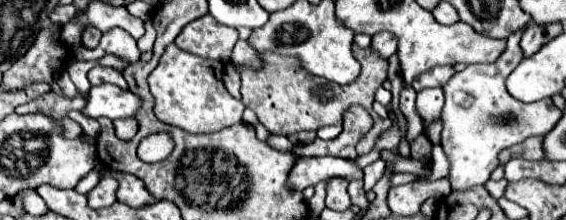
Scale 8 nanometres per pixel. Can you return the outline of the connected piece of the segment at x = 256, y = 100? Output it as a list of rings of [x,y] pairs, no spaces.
[[[353,43],[351,51],[353,51],[353,57],[361,63],[361,73],[353,83],[345,87],[325,81],[321,77],[313,77],[301,67],[301,61],[297,57],[287,57],[279,53],[269,53],[269,51],[259,53],[263,61],[261,69],[251,69],[247,65],[231,63],[239,71],[239,77],[241,77],[241,95],[243,95],[241,101],[245,107],[251,107],[257,113],[259,121],[263,123],[267,131],[279,133],[279,135],[293,135],[299,131],[317,131],[325,125],[339,125],[343,111],[347,107],[363,105],[375,121],[371,131],[356,145],[357,155],[365,155],[373,149],[375,137],[381,131],[391,127],[391,119],[381,119],[372,108],[375,92],[387,79],[387,61],[371,47],[363,49]]]

